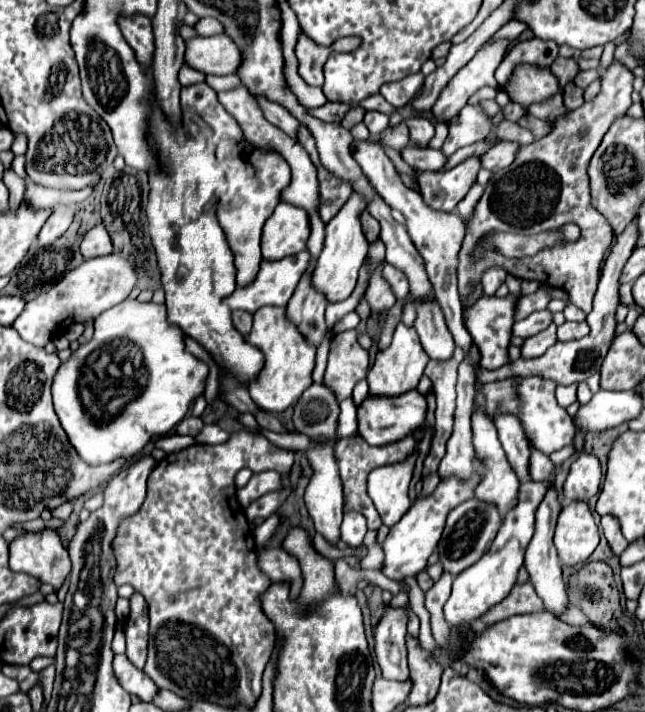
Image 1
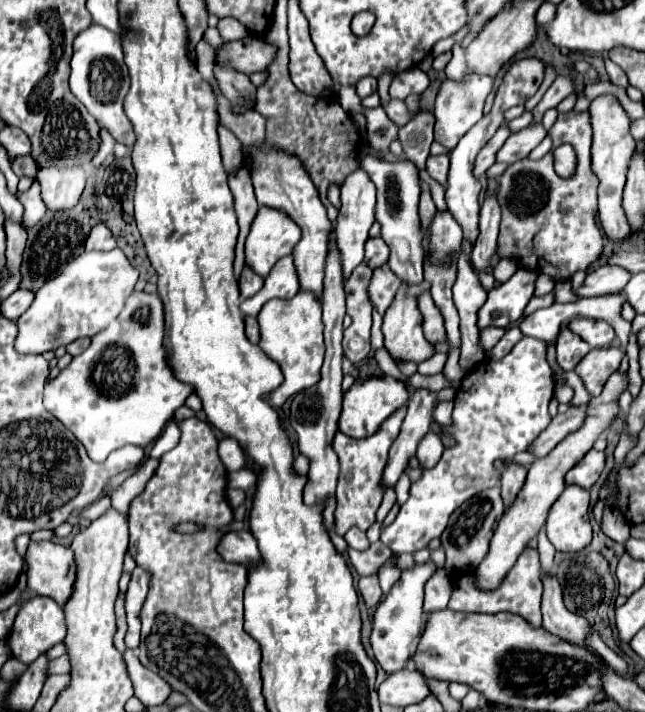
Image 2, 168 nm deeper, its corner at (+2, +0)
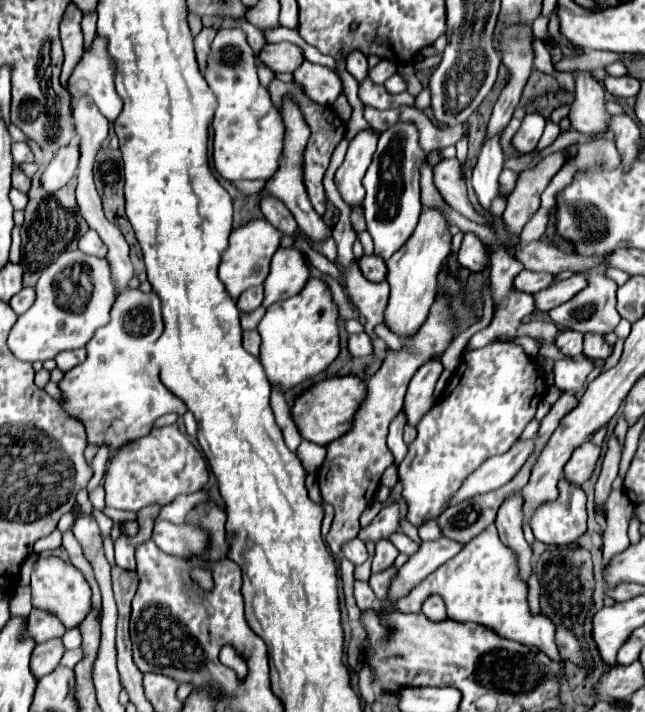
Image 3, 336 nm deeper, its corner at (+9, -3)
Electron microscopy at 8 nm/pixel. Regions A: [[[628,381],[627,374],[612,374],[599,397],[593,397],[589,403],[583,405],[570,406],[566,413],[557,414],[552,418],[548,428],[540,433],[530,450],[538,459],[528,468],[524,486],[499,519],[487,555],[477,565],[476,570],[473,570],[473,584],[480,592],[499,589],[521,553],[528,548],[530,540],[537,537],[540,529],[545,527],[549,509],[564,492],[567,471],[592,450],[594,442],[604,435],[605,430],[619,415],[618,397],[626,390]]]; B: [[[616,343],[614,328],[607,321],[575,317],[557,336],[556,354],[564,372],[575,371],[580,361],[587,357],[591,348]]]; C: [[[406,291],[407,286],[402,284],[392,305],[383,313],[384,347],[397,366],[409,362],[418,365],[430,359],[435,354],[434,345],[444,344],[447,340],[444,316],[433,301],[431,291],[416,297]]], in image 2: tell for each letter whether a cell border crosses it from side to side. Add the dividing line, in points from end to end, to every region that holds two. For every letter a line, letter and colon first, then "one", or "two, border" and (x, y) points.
A: two, border (589, 403), (587, 417), (583, 425), (563, 439), (550, 452), (538, 458)
B: two, border (564, 326), (578, 335), (590, 348)
C: two, border (416, 297), (416, 308), (422, 319), (422, 334), (433, 346)

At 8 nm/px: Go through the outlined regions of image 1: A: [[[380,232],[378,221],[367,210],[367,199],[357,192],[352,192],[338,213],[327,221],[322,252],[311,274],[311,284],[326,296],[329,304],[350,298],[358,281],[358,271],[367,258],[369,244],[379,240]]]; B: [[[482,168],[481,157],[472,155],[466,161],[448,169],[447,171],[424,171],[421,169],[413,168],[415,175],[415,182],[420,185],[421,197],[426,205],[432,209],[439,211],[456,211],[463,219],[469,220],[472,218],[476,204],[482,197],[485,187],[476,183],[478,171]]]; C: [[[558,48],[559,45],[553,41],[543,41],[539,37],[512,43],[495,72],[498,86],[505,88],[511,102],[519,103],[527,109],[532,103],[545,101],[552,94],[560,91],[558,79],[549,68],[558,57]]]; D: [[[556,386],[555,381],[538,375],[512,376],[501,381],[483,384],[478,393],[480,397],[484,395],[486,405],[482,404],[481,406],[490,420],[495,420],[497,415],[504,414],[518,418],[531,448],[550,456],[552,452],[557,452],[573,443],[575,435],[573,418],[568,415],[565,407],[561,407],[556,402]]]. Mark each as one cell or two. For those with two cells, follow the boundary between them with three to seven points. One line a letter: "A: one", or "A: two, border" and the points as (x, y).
A: two, border (367, 210), (361, 214), (360, 223), (363, 235), (369, 243)
B: two, border (476, 183), (457, 203), (454, 208), (455, 210)
C: two, border (548, 68), (538, 68), (531, 64), (520, 63), (513, 70), (505, 87)
D: one

